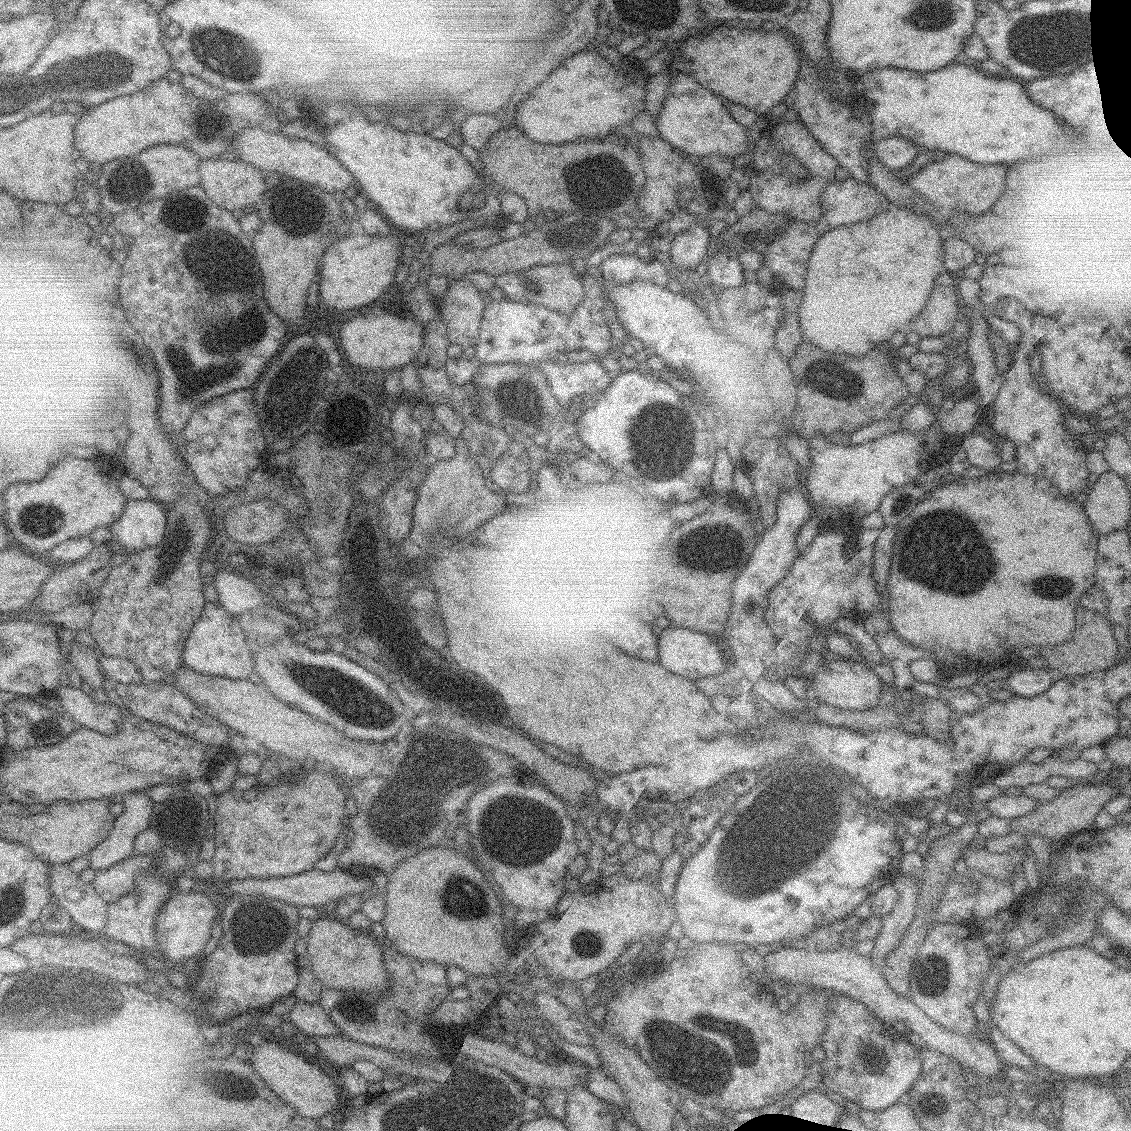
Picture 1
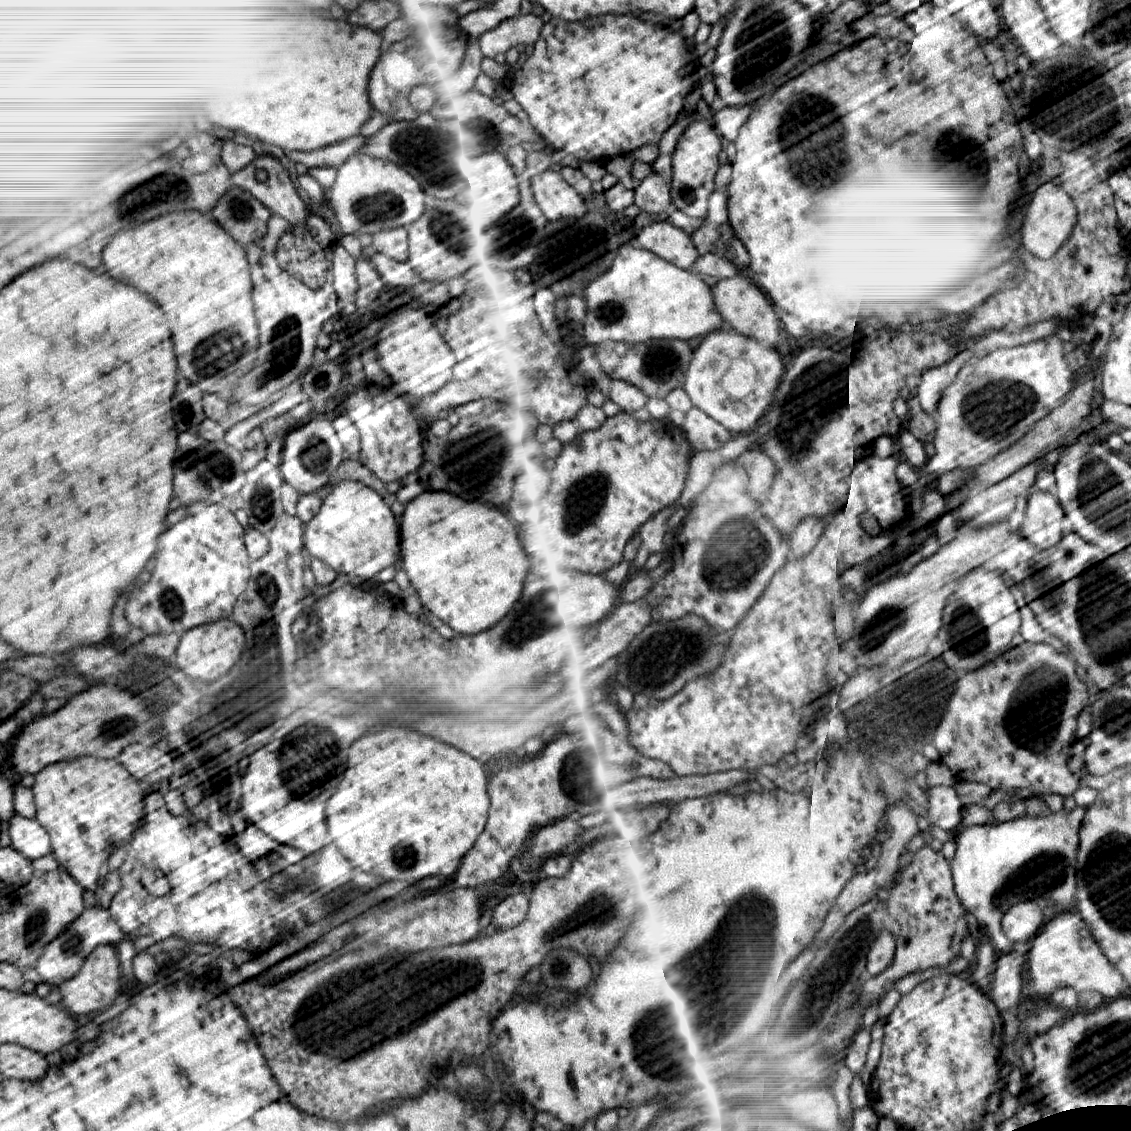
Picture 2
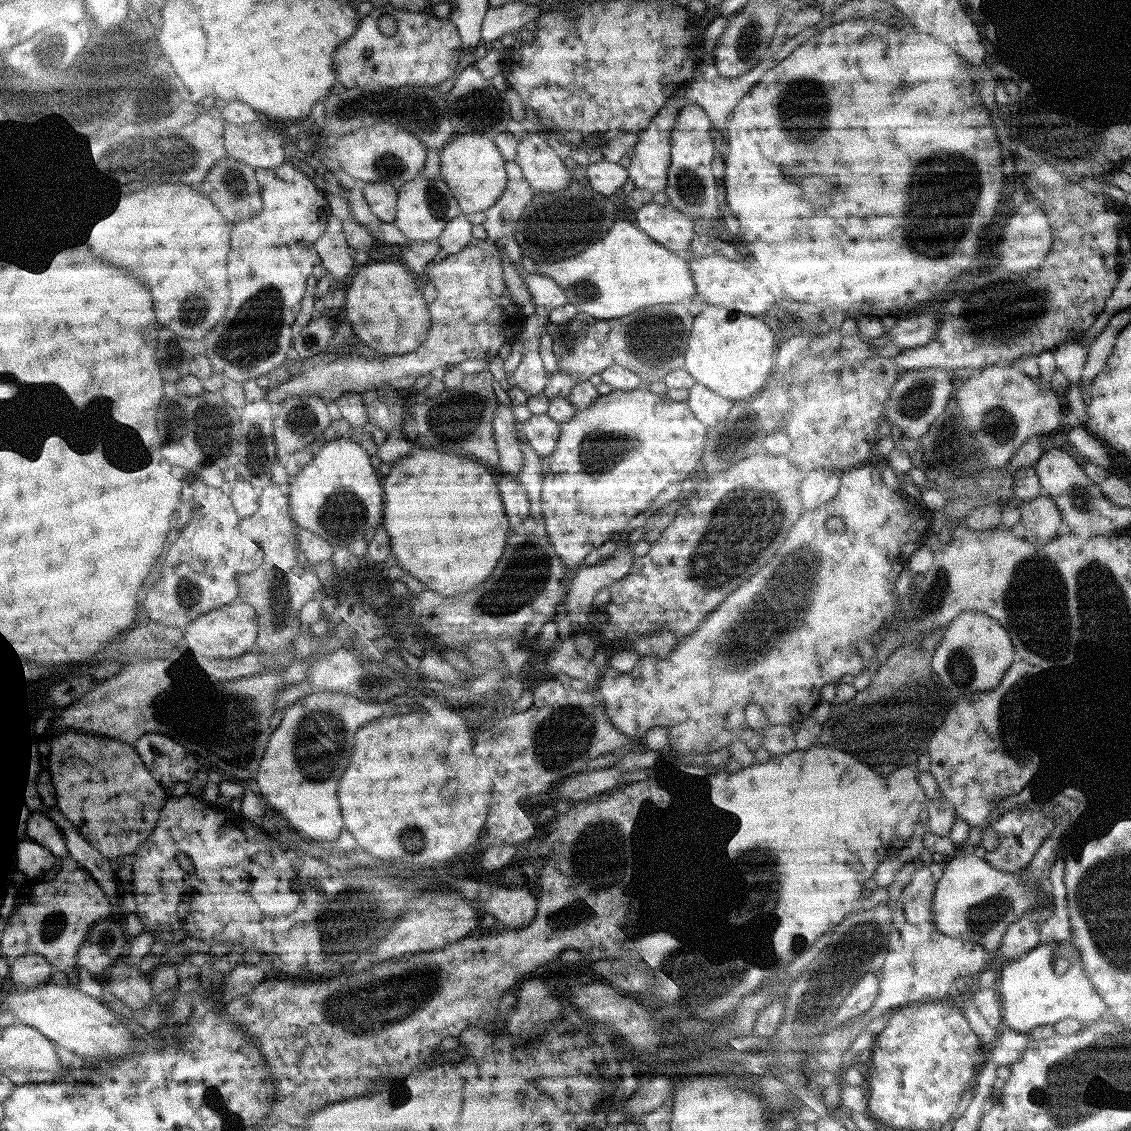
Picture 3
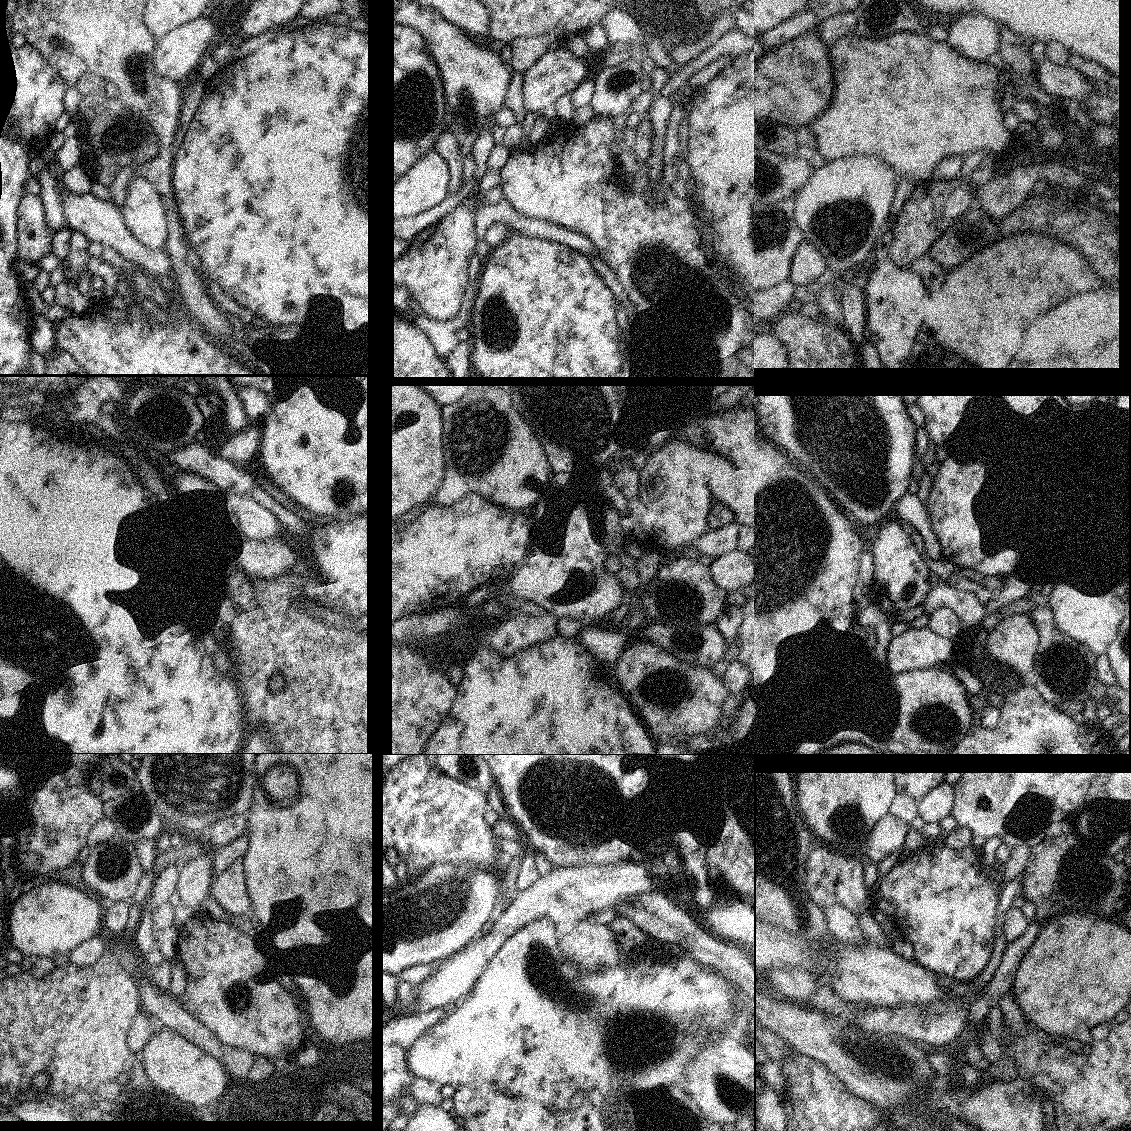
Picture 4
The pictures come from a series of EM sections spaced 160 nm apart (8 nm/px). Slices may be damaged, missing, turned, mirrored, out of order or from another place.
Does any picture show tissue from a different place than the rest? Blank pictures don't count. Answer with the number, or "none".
1

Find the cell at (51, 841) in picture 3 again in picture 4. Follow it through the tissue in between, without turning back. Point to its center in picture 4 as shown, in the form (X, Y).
(714, 543)

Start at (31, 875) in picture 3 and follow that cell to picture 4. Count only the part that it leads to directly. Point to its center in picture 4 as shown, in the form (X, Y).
(730, 572)

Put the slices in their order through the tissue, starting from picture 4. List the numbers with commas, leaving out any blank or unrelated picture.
4, 2, 3

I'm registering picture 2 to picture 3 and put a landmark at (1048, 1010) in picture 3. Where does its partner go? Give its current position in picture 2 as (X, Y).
(1060, 990)

